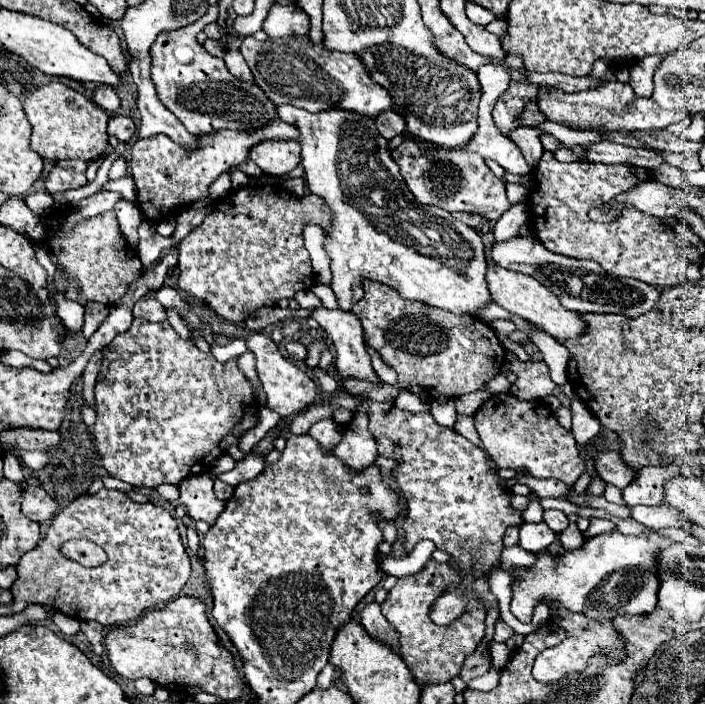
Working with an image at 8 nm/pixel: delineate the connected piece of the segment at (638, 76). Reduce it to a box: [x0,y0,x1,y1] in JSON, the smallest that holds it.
[630,54,662,98]

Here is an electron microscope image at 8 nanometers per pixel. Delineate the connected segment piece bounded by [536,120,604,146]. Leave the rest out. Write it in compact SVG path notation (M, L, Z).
M547 120L544 123L536 126L536 128L554 136L567 146L604 140L604 138L602 138L602 134L596 134L596 132L588 132L588 130L574 130L550 120Z

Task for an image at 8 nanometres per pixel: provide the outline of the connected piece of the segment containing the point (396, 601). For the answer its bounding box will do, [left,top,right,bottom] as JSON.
[382,558,486,684]

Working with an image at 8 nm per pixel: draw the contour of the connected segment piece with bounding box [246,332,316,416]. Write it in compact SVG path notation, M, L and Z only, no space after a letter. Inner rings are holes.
M253 332L246 339L246 346L256 358L256 372L268 396L268 406L274 412L278 412L280 416L292 416L312 404L316 396L316 382L306 372L302 372L296 364L280 354L277 345L271 338Z

